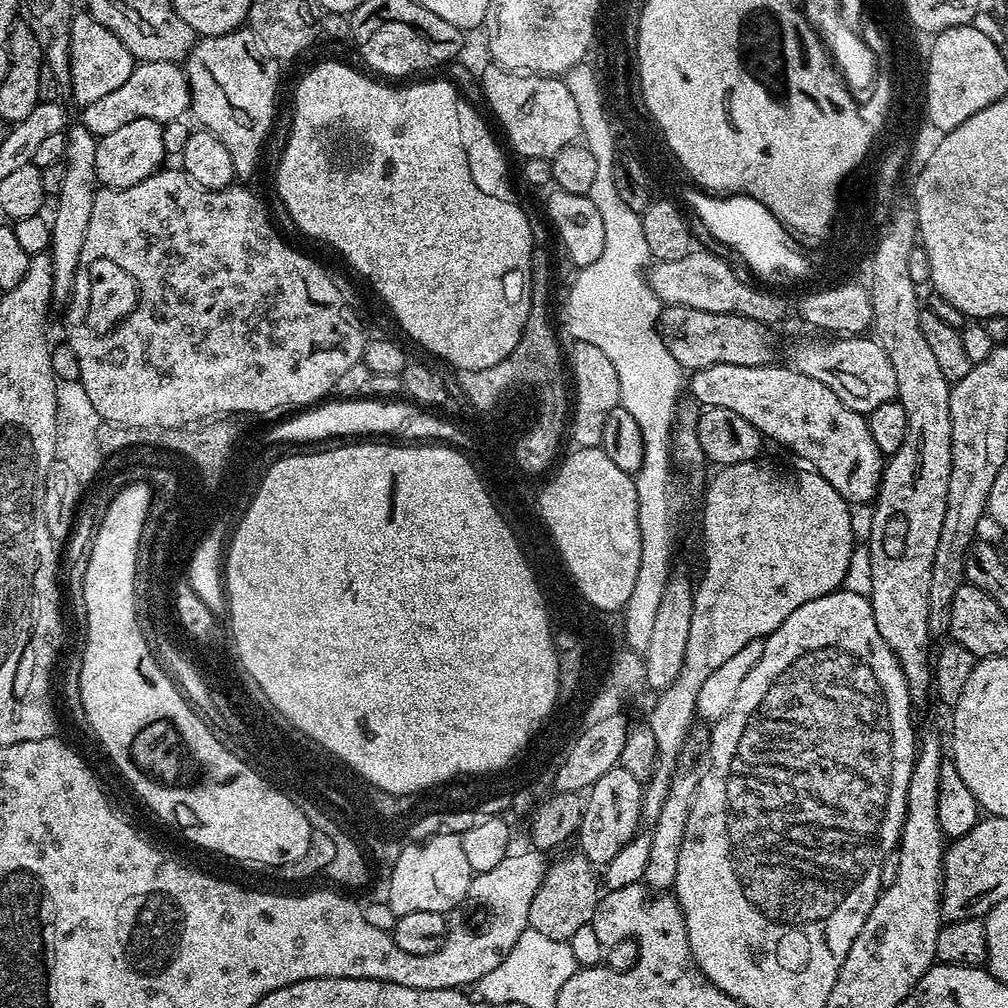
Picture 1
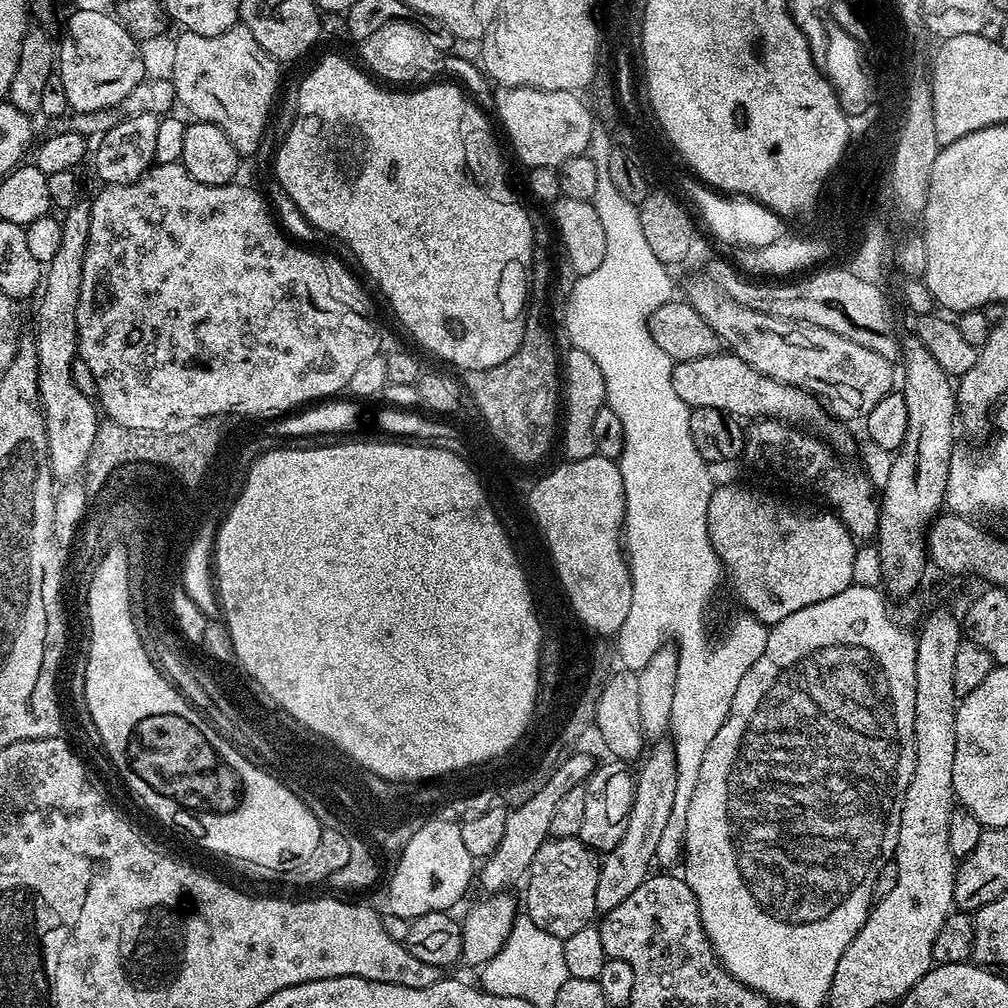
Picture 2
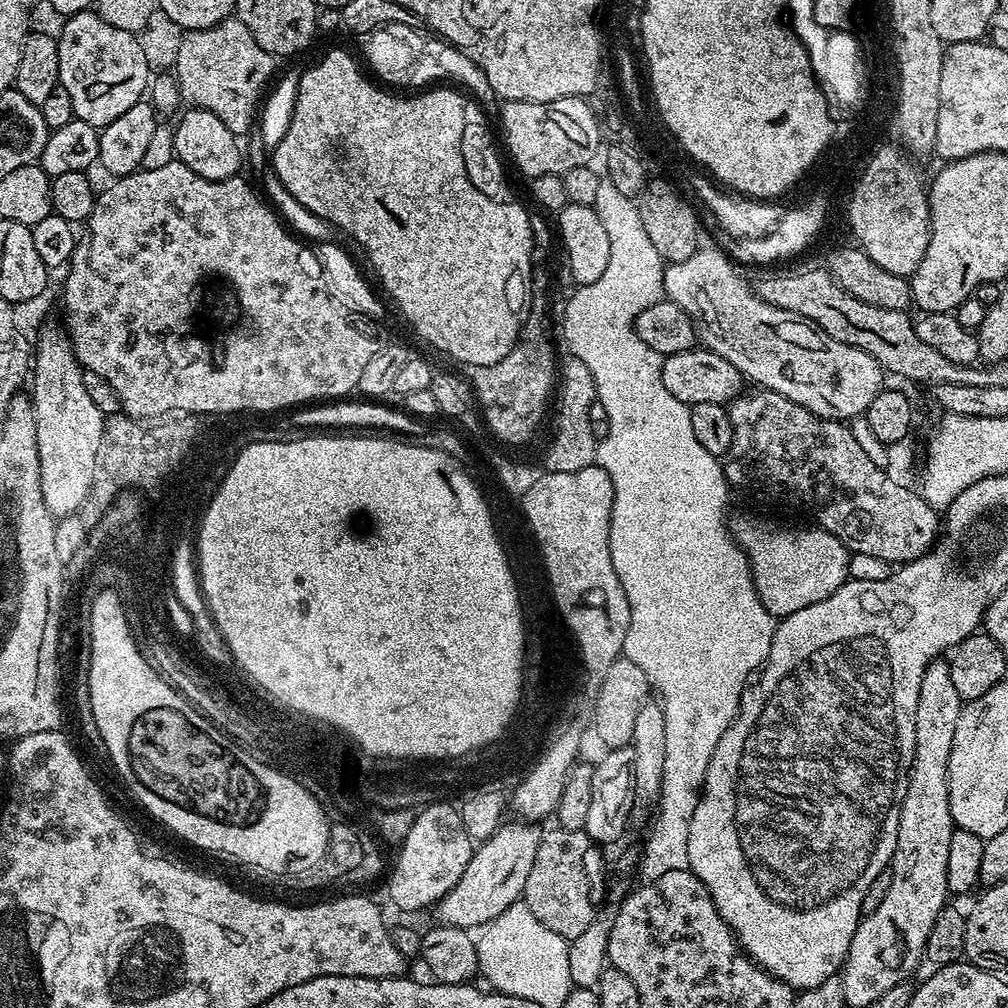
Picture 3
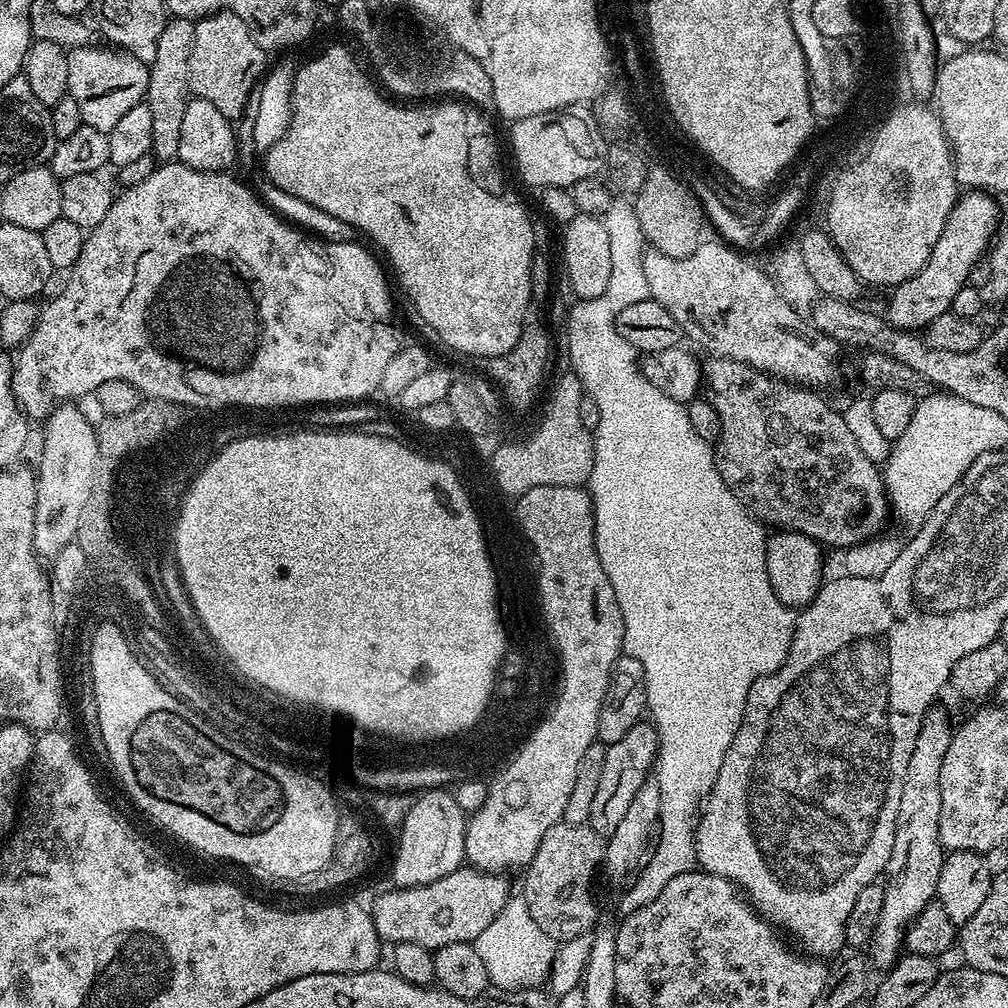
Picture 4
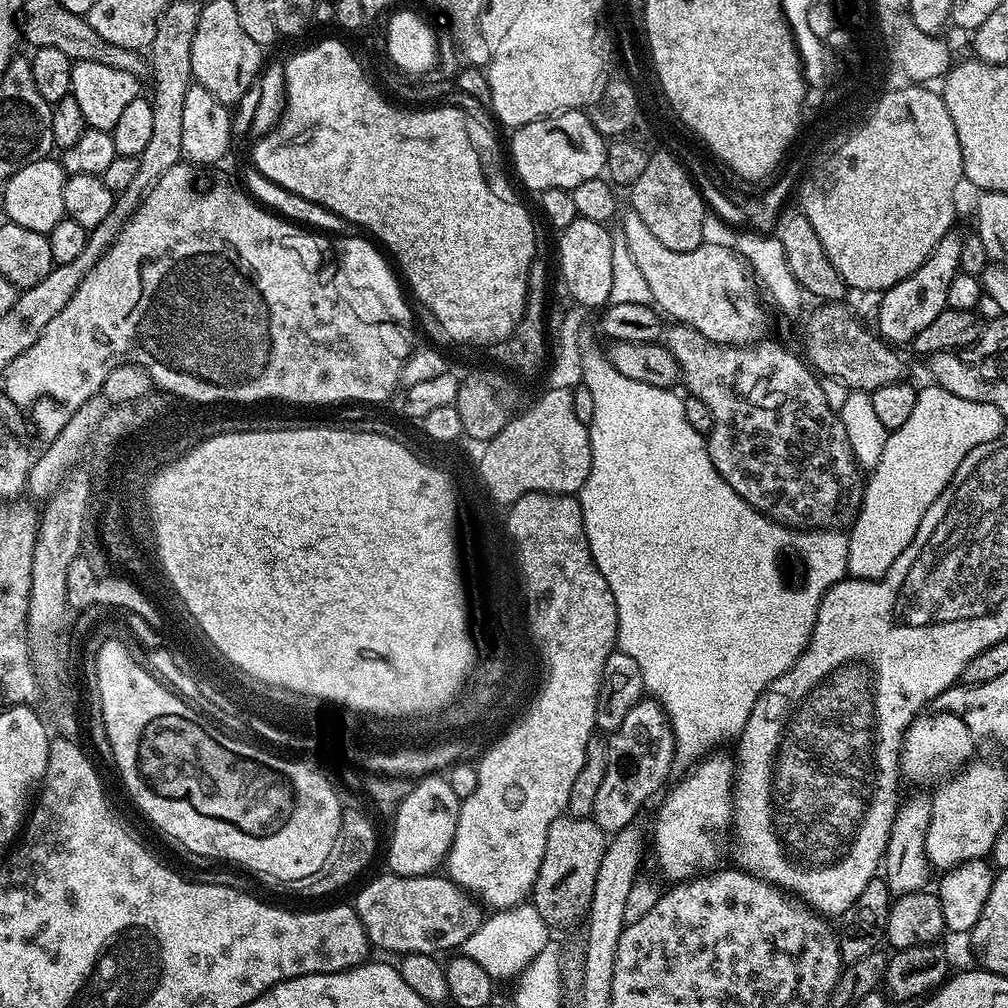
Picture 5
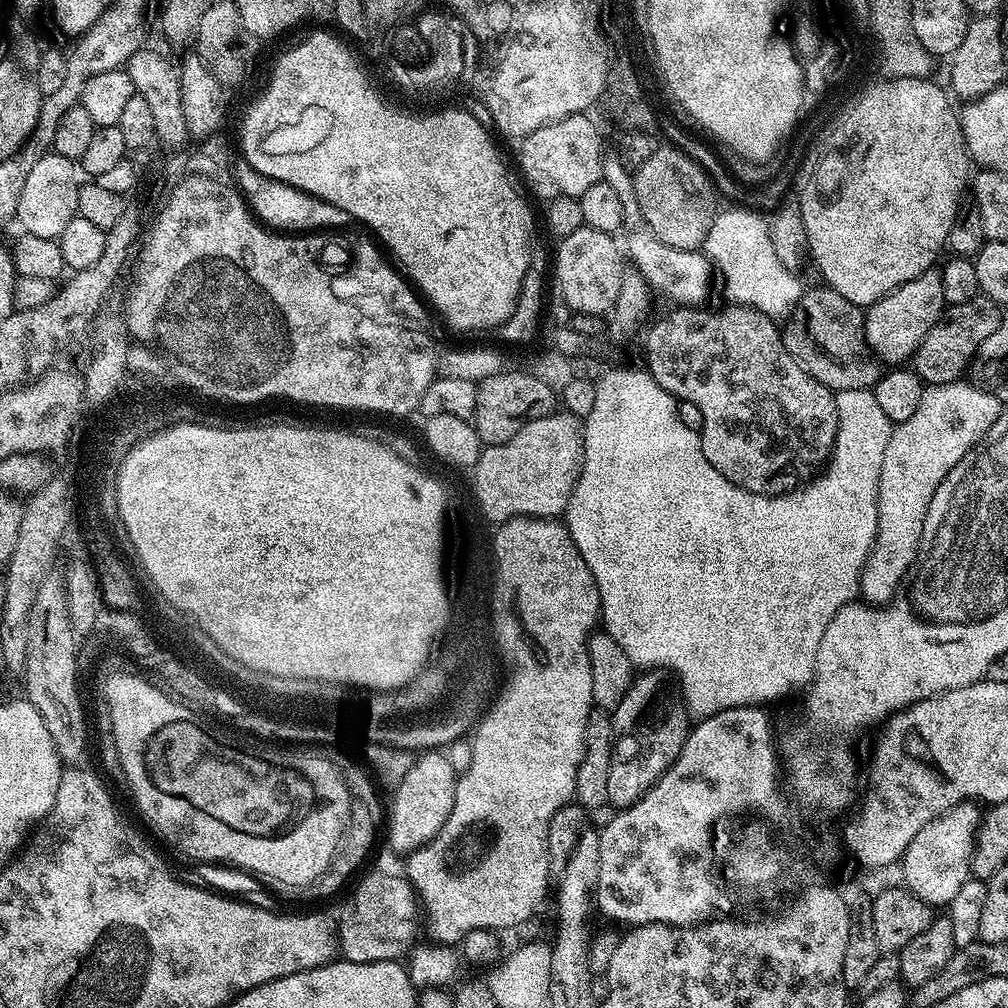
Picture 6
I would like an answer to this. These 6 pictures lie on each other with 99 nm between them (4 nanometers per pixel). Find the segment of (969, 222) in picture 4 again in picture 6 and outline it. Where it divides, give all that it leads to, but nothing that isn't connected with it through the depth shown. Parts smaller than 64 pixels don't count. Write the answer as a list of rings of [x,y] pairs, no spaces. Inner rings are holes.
[[[936,270],[918,274],[918,278],[898,286],[890,294],[883,296],[877,304],[867,309],[864,317],[866,342],[873,356],[888,366],[900,366],[911,361],[922,338],[926,338],[926,330],[930,330],[930,326],[938,322],[945,307],[942,278]]]

